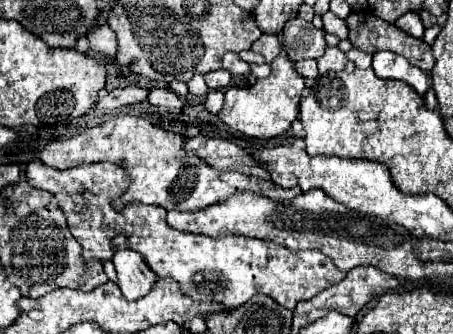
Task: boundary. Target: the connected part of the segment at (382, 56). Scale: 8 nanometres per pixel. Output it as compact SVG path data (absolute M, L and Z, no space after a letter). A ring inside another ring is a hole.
M377 52L373 54L373 64L371 68L379 78L393 78L407 82L417 94L425 94L429 84L427 84L427 74L413 64L409 64L403 56L391 54L391 52Z

